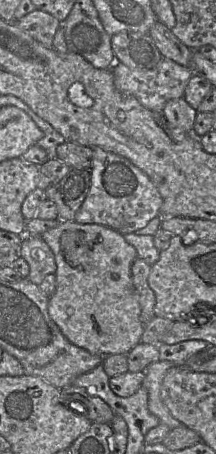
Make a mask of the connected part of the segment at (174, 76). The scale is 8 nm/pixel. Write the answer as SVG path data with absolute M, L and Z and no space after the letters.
M162 58L152 69L132 69L115 62L112 66L114 85L123 94L133 96L145 108L157 113L163 113L165 104L172 99L184 98L186 85L194 74L192 69L175 61Z

